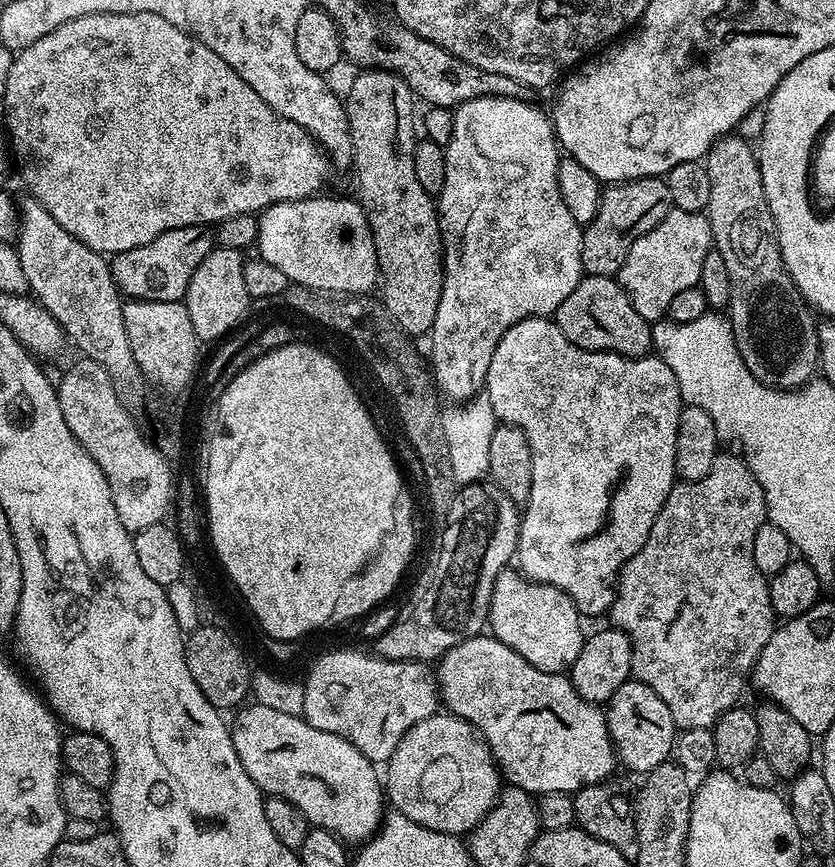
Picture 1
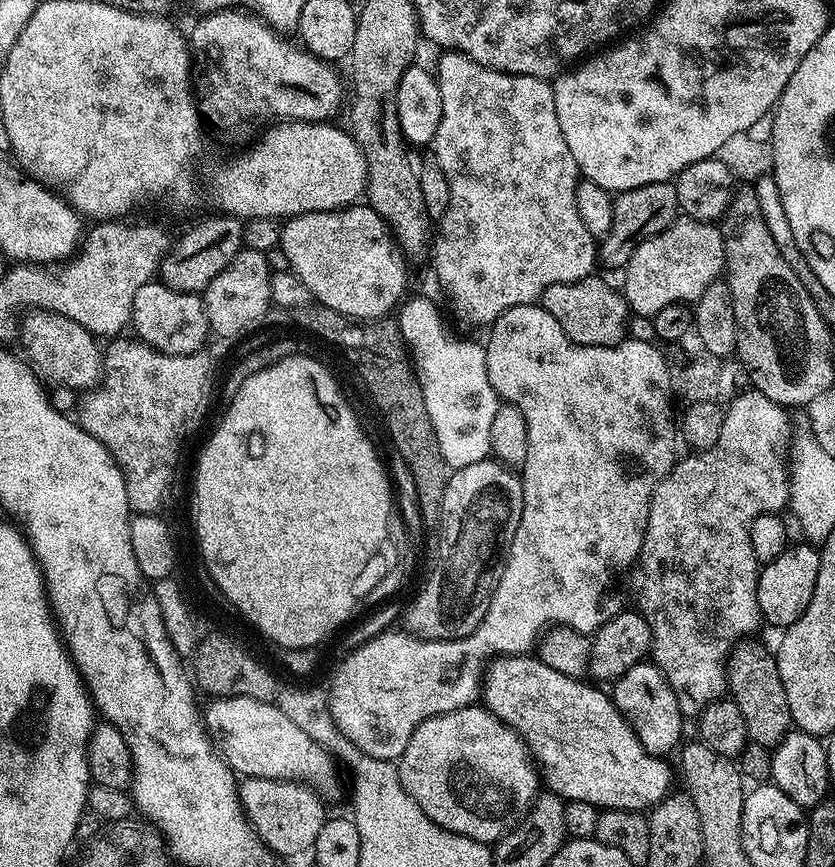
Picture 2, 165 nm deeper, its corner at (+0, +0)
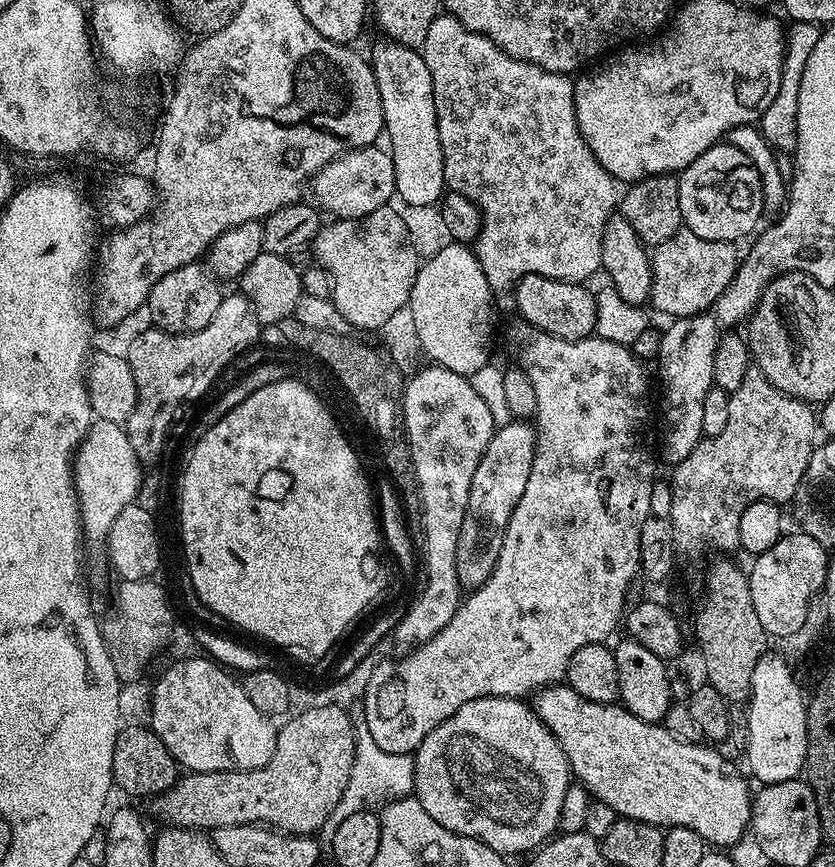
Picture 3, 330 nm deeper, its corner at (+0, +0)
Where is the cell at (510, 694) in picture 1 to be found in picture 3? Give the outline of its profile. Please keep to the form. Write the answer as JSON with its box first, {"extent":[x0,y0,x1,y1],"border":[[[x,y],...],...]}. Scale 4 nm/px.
{"extent":[534,683,753,846],"border":[[[567,683],[550,684],[547,688],[541,688],[535,693],[536,704],[534,703],[534,711],[536,716],[544,725],[554,734],[554,738],[562,746],[562,750],[568,759],[568,767],[571,775],[575,777],[579,783],[584,785],[589,797],[606,802],[614,811],[617,817],[626,820],[641,820],[647,824],[657,826],[667,826],[668,828],[689,828],[694,830],[709,845],[724,846],[720,844],[736,844],[743,838],[744,832],[749,831],[752,823],[752,801],[753,793],[748,793],[748,784],[742,777],[736,773],[736,768],[723,756],[720,752],[715,752],[715,747],[709,746],[704,742],[689,742],[679,740],[674,734],[670,734],[660,724],[647,724],[642,722],[642,718],[634,718],[634,714],[630,714],[619,703],[599,704],[598,702],[590,702],[586,698],[582,698],[582,694],[578,694],[573,688],[569,688]]]}

